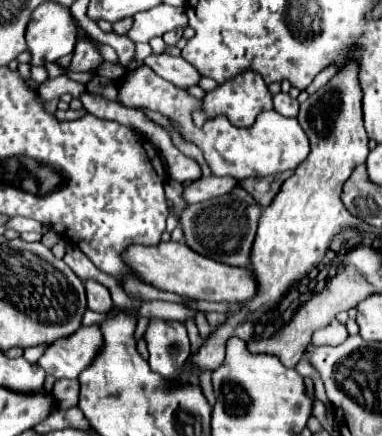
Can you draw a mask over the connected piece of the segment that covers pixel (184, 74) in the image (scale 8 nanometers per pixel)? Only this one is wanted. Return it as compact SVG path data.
M148 55L144 59L144 65L148 65L156 75L162 79L174 83L176 87L190 87L196 85L200 79L200 73L182 57L172 57L172 55Z

